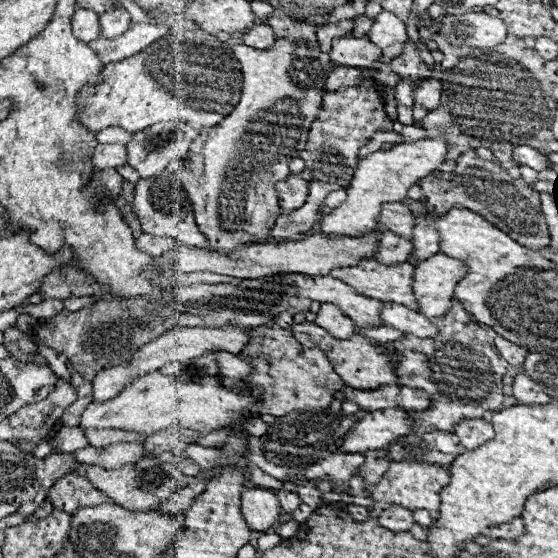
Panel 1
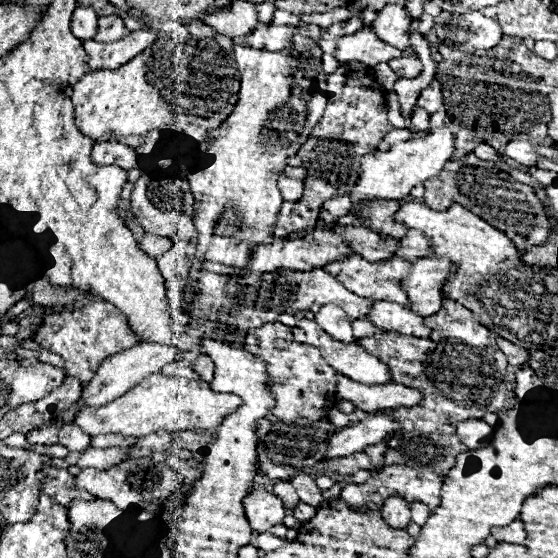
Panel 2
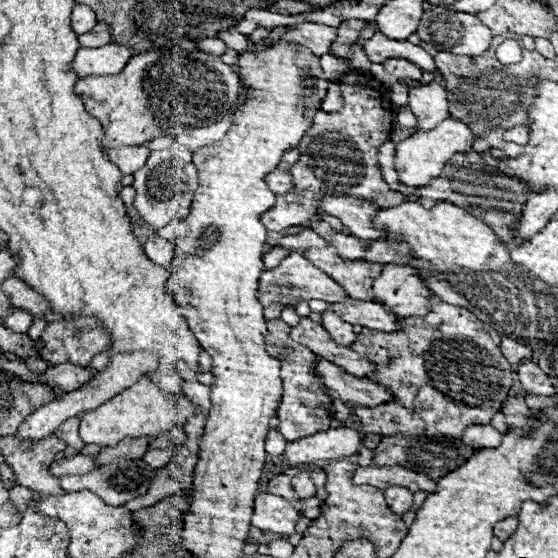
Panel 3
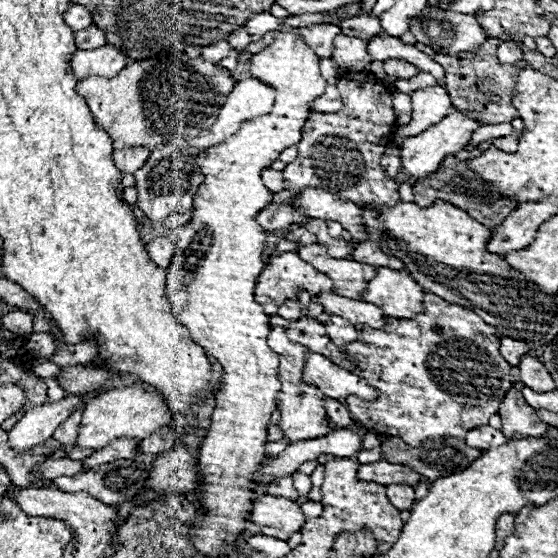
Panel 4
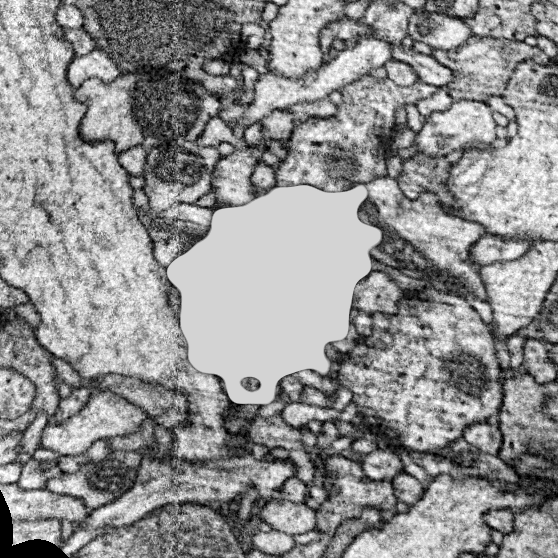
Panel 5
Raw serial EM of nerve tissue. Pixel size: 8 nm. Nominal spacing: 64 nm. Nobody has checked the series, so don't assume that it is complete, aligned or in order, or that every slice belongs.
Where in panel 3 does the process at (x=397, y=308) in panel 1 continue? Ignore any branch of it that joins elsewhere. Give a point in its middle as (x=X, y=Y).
(x=370, y=314)

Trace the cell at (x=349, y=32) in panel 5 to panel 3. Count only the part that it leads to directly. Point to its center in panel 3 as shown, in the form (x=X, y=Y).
(x=318, y=38)

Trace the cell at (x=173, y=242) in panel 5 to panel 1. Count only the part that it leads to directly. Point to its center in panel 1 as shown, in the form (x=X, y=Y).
(x=155, y=246)

